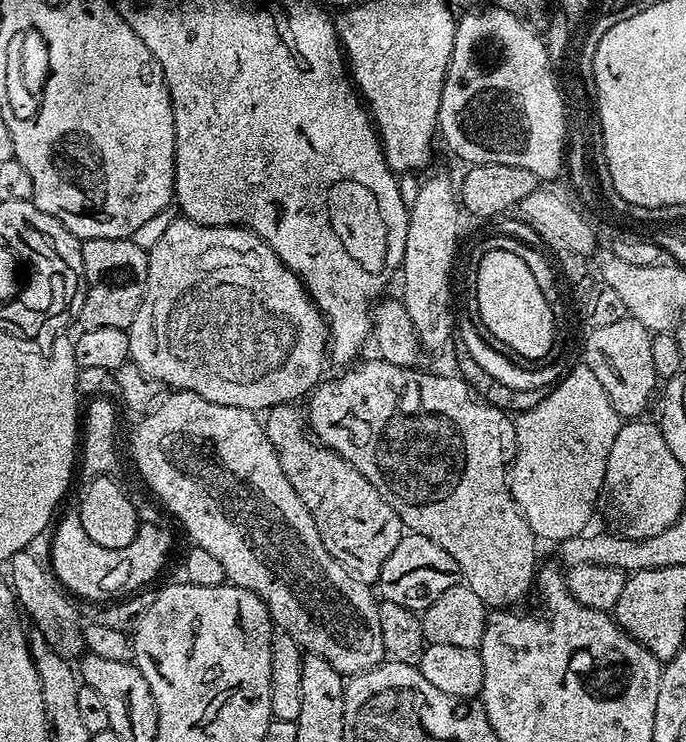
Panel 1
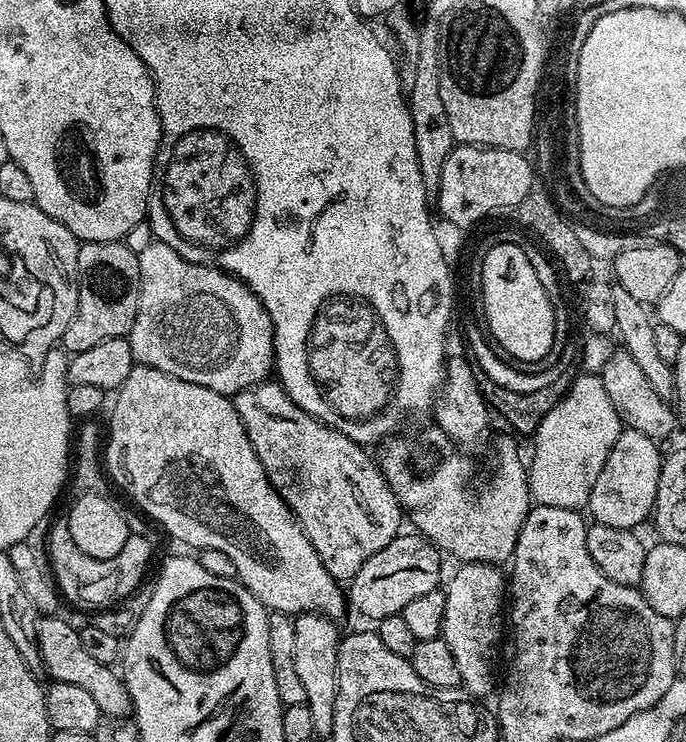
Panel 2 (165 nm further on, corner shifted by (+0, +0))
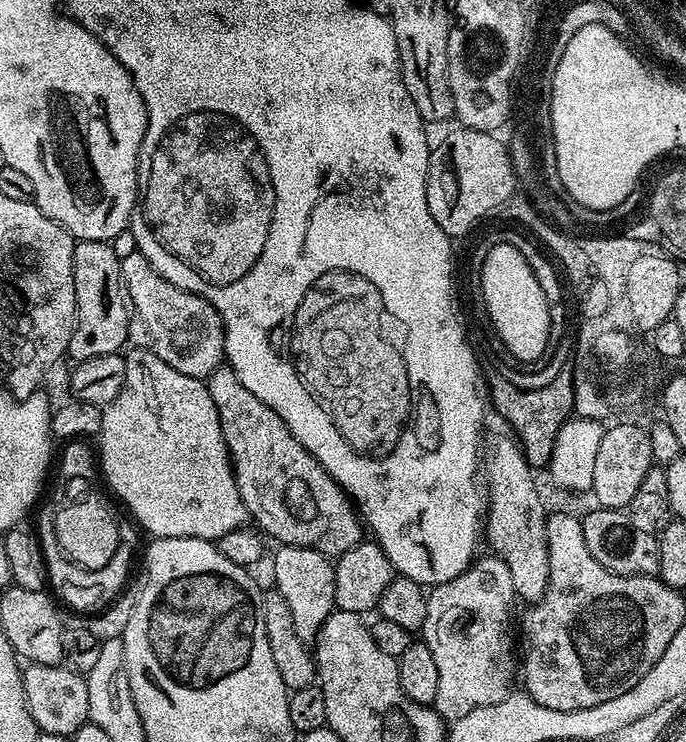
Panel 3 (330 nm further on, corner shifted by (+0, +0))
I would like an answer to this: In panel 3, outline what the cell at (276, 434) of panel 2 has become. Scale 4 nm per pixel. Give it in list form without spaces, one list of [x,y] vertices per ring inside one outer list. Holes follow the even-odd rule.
[[[227,366],[217,368],[211,376],[207,377],[206,383],[210,390],[210,398],[214,398],[214,406],[218,406],[218,418],[222,426],[222,438],[226,442],[228,453],[232,456],[232,469],[236,475],[238,494],[246,506],[249,517],[254,521],[255,527],[265,537],[271,538],[273,536],[274,539],[280,540],[276,542],[279,542],[281,545],[297,544],[298,546],[306,546],[307,548],[317,548],[323,556],[329,558],[339,558],[343,552],[350,550],[355,544],[361,543],[360,528],[362,532],[362,521],[352,501],[340,489],[339,484],[334,482],[334,478],[330,478],[328,471],[300,445],[298,438],[294,438],[294,434],[290,434],[290,430],[282,422],[282,418],[278,418],[278,414],[274,414],[274,410],[270,410],[270,406],[266,406],[261,400],[254,398],[254,394],[250,394],[250,390],[246,390],[246,386],[242,386],[242,382],[238,382],[238,378],[232,373],[232,369]]]

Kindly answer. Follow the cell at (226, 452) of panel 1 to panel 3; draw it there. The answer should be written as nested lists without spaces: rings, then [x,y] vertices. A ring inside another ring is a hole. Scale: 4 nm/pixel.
[[[133,347],[132,353],[124,356],[126,362],[126,382],[118,394],[118,398],[103,409],[104,417],[98,433],[100,450],[98,448],[98,464],[102,469],[102,476],[108,479],[108,484],[124,499],[126,507],[132,511],[132,516],[149,532],[149,537],[159,538],[202,538],[203,540],[215,541],[222,534],[230,534],[232,530],[238,530],[249,523],[250,517],[242,498],[238,494],[236,475],[232,469],[232,456],[228,453],[226,442],[222,438],[222,426],[218,418],[218,406],[214,406],[214,398],[210,398],[210,390],[207,383],[201,377],[187,376],[174,366],[166,366],[162,358],[158,358],[153,352],[147,352],[145,348]]]

